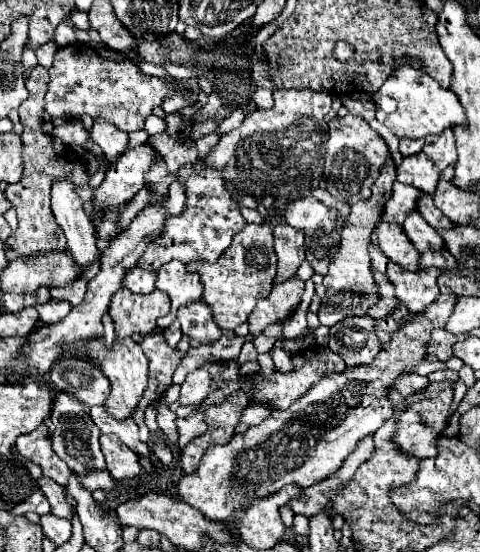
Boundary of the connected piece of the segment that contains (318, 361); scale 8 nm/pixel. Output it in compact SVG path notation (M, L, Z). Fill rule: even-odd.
M310 347L304 349L302 353L292 357L296 363L296 369L290 375L284 373L276 373L274 379L266 379L264 375L252 375L252 385L254 385L254 403L264 401L270 403L274 409L286 409L290 407L290 403L298 397L302 397L314 383L318 383L318 379L322 379L326 373L334 373L334 371L344 371L346 363L342 363L342 357L336 355L334 351L330 351L328 347Z

